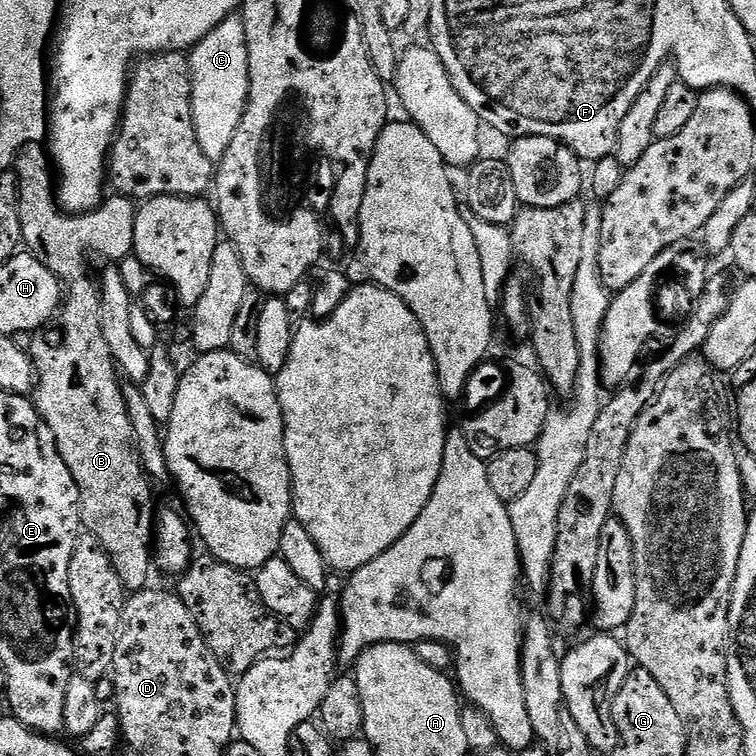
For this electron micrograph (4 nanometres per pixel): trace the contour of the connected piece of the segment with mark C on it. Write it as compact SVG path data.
M229 18L201 40L190 52L192 66L192 117L198 142L213 162L230 150L234 134L248 106L248 43L243 19Z

